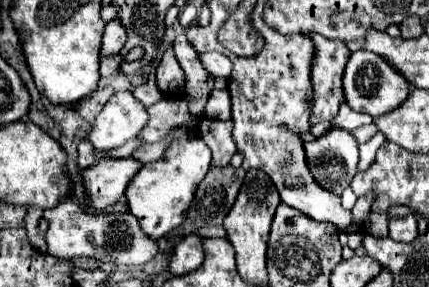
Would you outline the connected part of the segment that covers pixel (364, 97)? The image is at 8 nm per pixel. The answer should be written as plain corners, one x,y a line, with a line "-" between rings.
359,49
351,53
351,59
345,67
343,89
345,89
347,105
351,109
377,117
399,107
407,99
411,85
407,85
407,81
403,81
403,77
399,77
399,73
395,73
395,69
387,65
387,61
383,61
383,57
379,57
377,53
367,53
365,49

